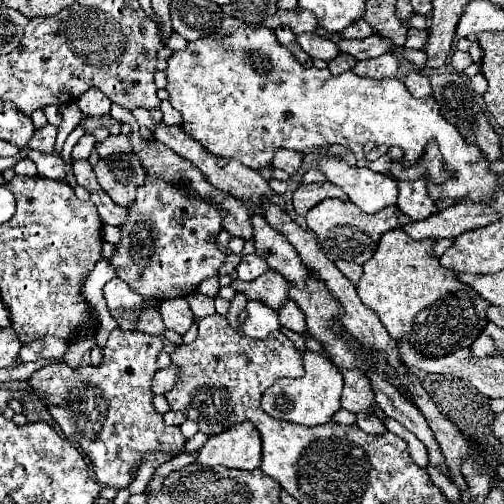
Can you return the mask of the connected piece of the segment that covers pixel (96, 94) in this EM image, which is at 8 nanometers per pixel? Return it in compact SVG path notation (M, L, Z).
M93 87L93 89L85 91L77 99L77 105L79 105L83 117L99 117L99 115L107 115L109 113L111 101L109 101L109 97L101 89Z

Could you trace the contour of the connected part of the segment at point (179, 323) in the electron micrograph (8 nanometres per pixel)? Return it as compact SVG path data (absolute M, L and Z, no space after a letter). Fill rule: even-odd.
M183 297L163 301L159 305L159 313L163 315L165 327L179 333L179 335L185 335L195 321L195 317L193 317L193 313L191 313L191 309Z

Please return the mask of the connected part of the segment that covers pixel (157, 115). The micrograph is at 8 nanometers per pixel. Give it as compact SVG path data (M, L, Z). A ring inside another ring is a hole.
M133 109L131 113L135 115L135 119L137 119L139 125L149 127L151 131L153 131L153 125L161 121L161 111L159 109Z

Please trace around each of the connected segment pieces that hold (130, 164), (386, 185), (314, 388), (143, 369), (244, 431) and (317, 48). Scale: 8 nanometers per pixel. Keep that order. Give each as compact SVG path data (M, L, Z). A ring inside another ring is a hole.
M135 153L99 159L93 171L103 191L121 207L129 207L135 201L135 191L147 177Z
M319 157L315 167L325 171L333 185L339 185L349 199L365 213L377 213L397 203L397 181L369 171L369 167L349 167L343 159Z
M307 351L307 357L303 357L303 369L305 369L305 375L299 379L277 379L263 393L261 407L273 419L299 423L305 427L329 423L331 417L341 409L339 397L341 397L341 389L343 389L343 377L325 355L319 355L313 351Z
M115 329L105 345L103 363L71 369L67 363L53 363L35 371L29 379L29 385L35 393L41 393L41 401L47 407L49 415L57 421L65 437L83 447L85 455L93 463L93 471L101 485L109 487L127 487L133 481L133 465L137 467L141 457L151 451L181 451L185 437L179 427L167 427L163 415L153 407L151 379L157 373L157 355L163 351L161 337L153 337L141 331L121 331Z
M241 423L225 429L219 435L209 437L209 441L199 451L197 461L205 467L231 467L253 471L261 465L261 437L251 423Z
M299 33L299 35L297 35L297 43L299 43L301 49L303 49L309 57L313 57L313 59L331 61L331 59L335 59L337 53L339 53L339 47L337 47L333 41L321 37L321 35L317 35L317 33Z

